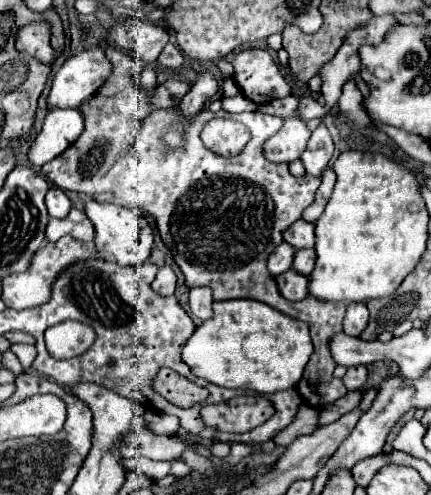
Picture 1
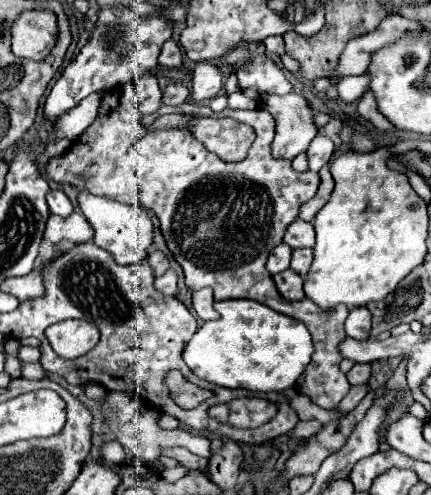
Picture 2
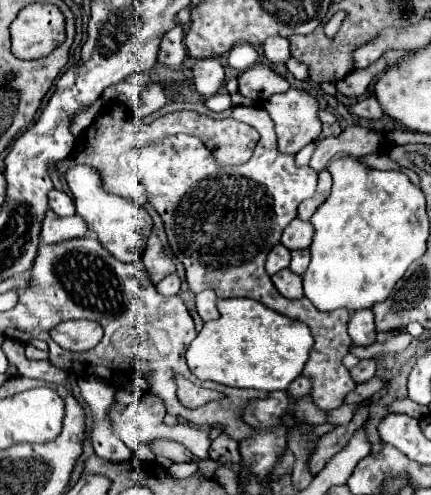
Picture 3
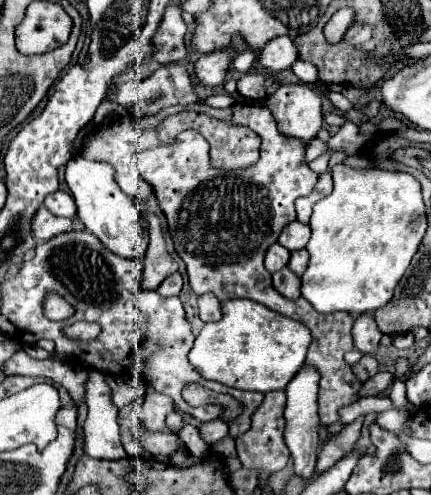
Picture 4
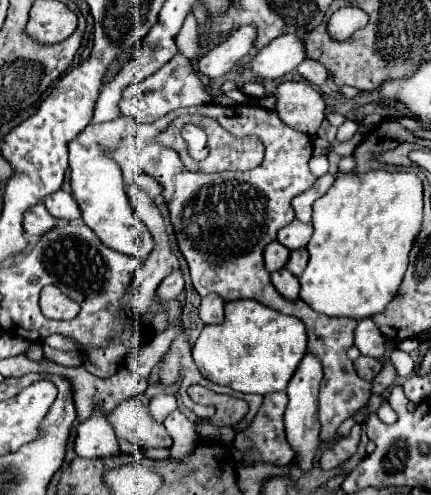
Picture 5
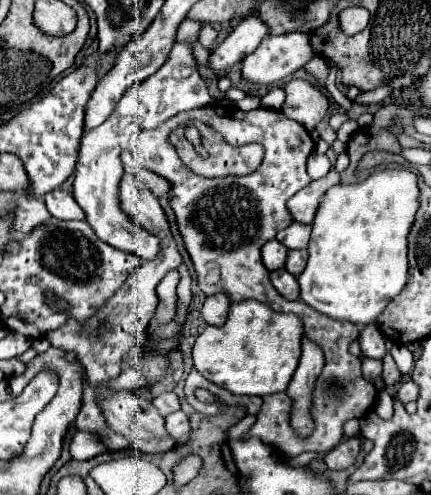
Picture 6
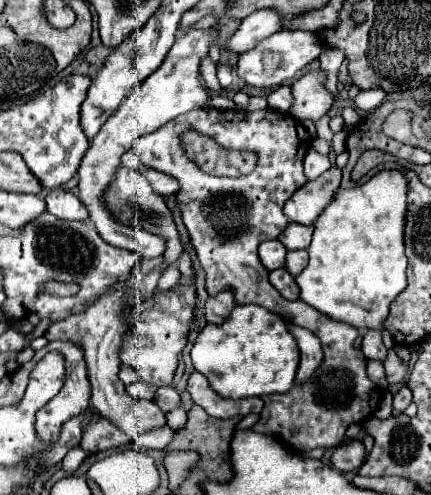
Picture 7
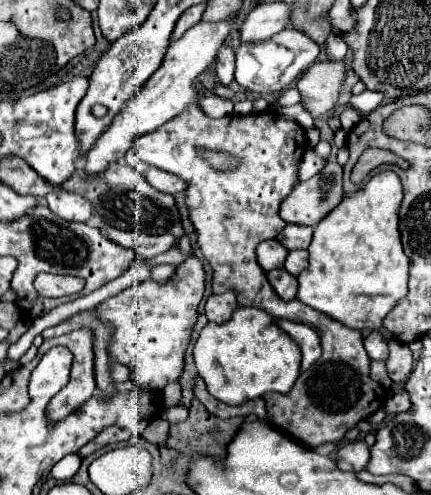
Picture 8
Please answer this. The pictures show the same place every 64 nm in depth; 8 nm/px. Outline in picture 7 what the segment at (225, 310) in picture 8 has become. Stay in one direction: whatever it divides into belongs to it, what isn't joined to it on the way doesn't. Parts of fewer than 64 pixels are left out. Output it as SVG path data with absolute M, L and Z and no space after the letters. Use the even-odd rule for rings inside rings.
M220 292L220 294L216 294L216 296L206 300L204 316L206 316L206 320L210 324L218 324L220 326L230 316L232 308L234 308L234 296L232 296L232 292Z

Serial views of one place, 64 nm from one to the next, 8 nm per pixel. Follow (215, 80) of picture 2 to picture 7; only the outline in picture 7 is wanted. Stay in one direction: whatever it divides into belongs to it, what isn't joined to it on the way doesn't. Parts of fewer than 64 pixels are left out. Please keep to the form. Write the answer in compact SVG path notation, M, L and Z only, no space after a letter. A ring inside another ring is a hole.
M270 8L256 10L242 20L236 34L228 40L226 52L232 56L240 56L254 48L258 42L262 42L264 38L268 38L270 34L274 34L276 30L280 30L280 14Z

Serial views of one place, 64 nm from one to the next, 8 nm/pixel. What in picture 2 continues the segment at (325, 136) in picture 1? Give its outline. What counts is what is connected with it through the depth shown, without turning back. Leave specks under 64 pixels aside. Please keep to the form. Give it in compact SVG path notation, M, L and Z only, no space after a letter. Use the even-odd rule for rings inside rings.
M316 134L314 140L310 142L308 150L306 150L310 170L318 172L326 162L330 162L332 152L334 152L334 142L328 136L324 136L324 134Z

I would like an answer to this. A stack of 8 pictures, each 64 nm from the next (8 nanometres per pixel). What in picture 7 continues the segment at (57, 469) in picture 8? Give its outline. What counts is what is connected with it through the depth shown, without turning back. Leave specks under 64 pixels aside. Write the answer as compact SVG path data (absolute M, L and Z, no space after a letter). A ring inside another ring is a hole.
M76 446L76 448L72 448L66 456L64 456L64 460L62 460L62 470L66 470L66 472L74 472L86 458L90 456L90 452L88 450L84 450L82 446Z

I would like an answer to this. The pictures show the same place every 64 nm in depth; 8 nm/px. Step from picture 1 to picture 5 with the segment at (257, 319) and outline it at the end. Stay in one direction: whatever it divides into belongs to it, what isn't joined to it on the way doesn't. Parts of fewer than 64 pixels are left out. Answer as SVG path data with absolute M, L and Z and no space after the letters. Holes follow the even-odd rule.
M254 300L226 302L224 308L224 322L204 326L194 344L194 362L202 376L244 394L270 394L286 390L286 384L306 352L304 324L294 316L284 316Z

